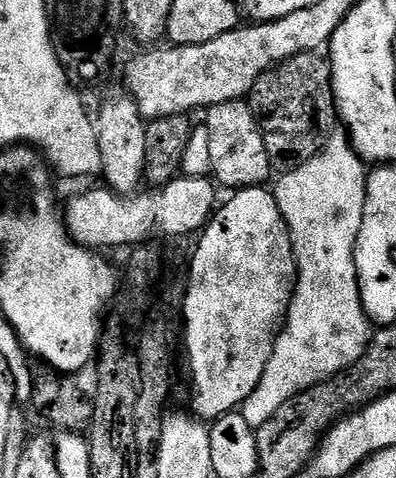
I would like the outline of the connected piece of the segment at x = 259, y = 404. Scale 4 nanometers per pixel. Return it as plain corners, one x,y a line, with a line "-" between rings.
333,130
332,138
324,146
324,150
320,151
310,161
306,161
306,165
294,168
293,171
285,171
275,180
274,194
276,197
278,209
285,221
289,233
292,235
293,253
296,255
296,272
295,290
292,292
292,302
288,309
288,319
284,322
284,327
280,331
279,337
274,345
274,353
270,357
270,361
266,365
266,373
262,373
262,381
258,381
258,385
254,389
254,393
250,393
250,397
246,397
246,401
242,405
242,414
246,425
258,428
266,425
266,421
270,421
270,417
274,417
274,413
278,413
278,409
282,409
282,405
286,405
286,401
290,401
296,395
301,395
304,391
309,391
314,385
324,383
327,379
333,379
338,373
342,373
350,365
354,365
358,361
358,357
362,357
362,353
366,353
369,343
372,342
374,334
373,324
368,318
368,314
364,312
362,305
362,297
360,296
360,282
356,276
356,238
362,229
362,217
364,216
364,202
368,196
368,177
369,172
366,168
365,160
360,158
360,154
356,148
352,146
347,130

